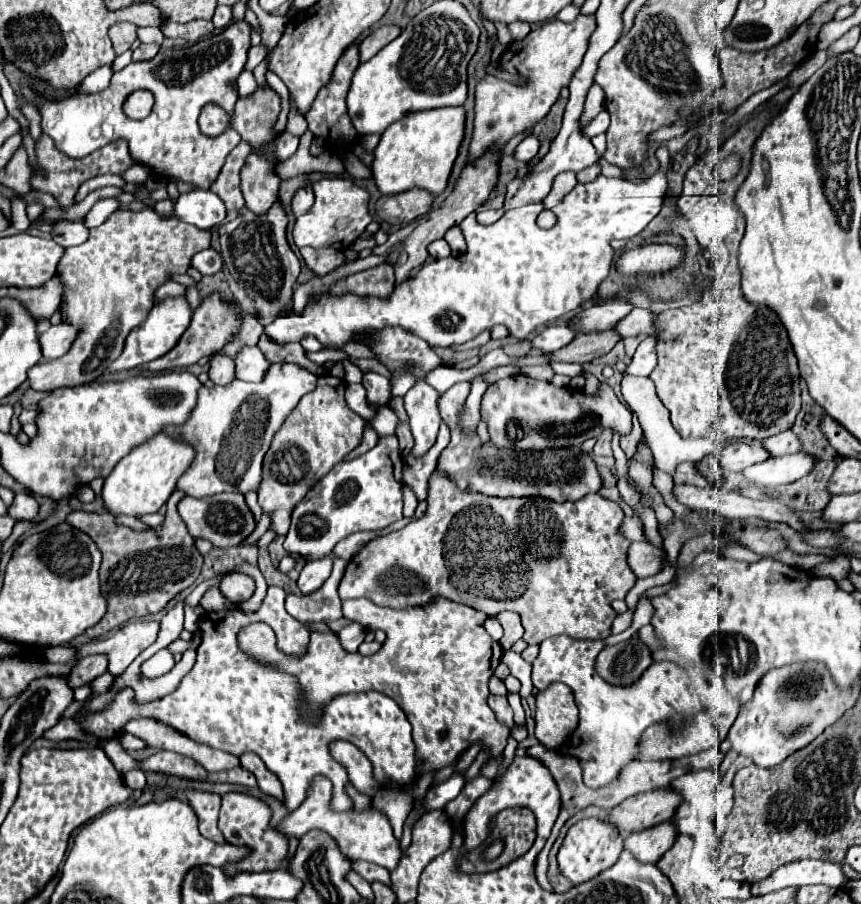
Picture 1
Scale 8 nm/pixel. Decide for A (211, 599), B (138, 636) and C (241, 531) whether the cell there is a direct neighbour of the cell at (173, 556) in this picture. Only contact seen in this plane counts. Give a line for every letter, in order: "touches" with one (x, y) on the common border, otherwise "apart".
A: apart
B: touches (116, 629)
C: touches (184, 523)

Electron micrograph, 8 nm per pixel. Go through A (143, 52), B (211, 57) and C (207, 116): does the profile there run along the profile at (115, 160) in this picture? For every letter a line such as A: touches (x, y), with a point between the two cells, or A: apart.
A: apart
B: touches (91, 151)
C: apart

